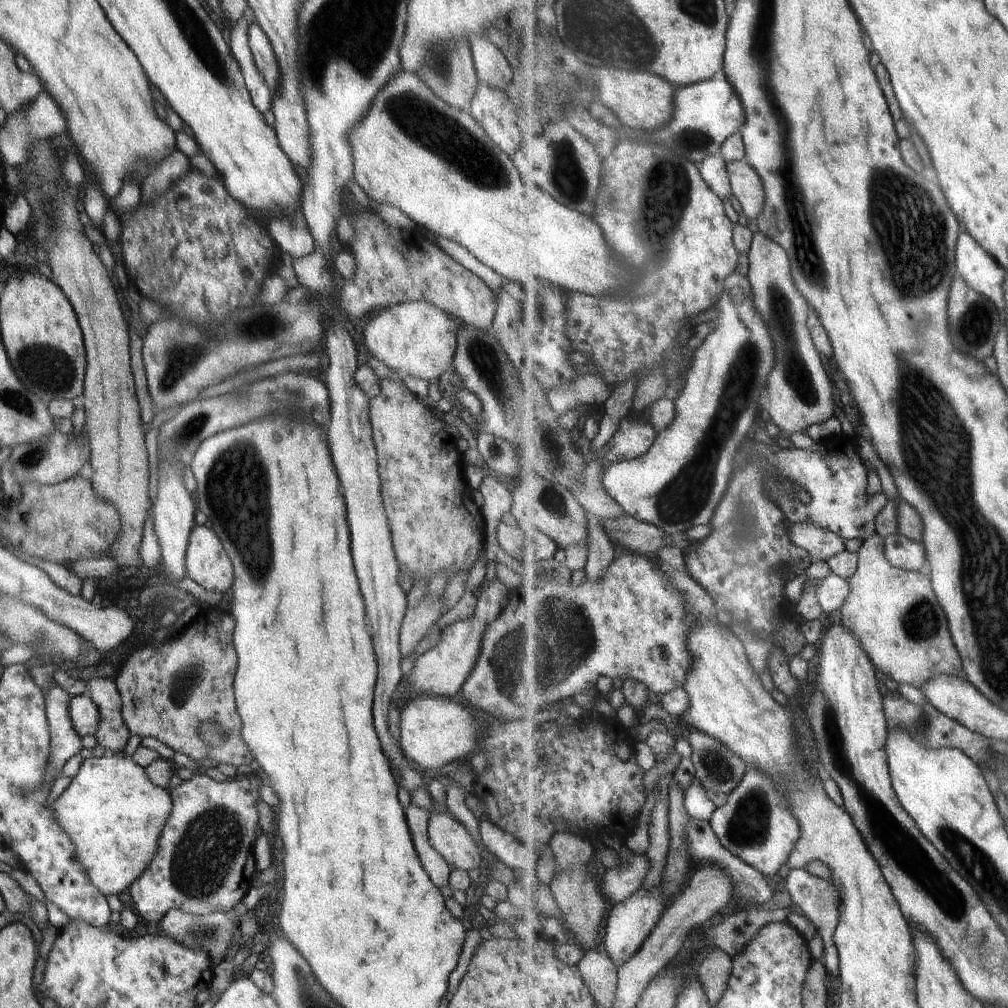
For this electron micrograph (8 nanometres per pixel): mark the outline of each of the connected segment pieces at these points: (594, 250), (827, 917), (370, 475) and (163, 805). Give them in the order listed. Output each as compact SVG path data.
M403 70L392 76L376 93L374 100L371 100L368 112L358 123L354 124L347 137L353 158L353 180L358 182L358 186L362 188L374 204L377 206L392 205L399 208L410 220L434 233L436 237L442 237L463 246L476 260L490 267L501 277L516 282L527 281L528 279L544 279L564 288L564 290L576 291L582 294L585 292L585 294L602 297L607 297L608 294L616 292L618 288L622 288L628 282L630 274L614 258L614 252L610 250L612 245L609 244L606 238L604 228L592 216L581 213L576 209L568 208L536 182L533 185L523 182L519 178L519 172L516 170L511 157L504 153L501 148L498 148L491 138L488 138L488 135L470 114L452 108L449 104L440 100L431 91L431 88L428 88L428 85L420 80L416 73Z
M807 868L792 869L786 880L786 888L790 892L794 904L800 906L804 910L804 914L815 924L816 930L818 930L823 937L823 959L827 969L832 974L830 990L833 998L834 994L840 994L841 988L841 986L838 986L838 982L841 981L841 958L839 955L839 948L835 941L835 934L841 921L841 890L834 882L812 874Z
M336 323L334 328L326 328L322 347L330 359L325 384L329 392L330 408L332 408L332 420L326 428L328 446L334 460L336 474L342 484L342 494L346 498L348 522L350 522L350 534L352 534L352 560L354 560L356 576L360 580L364 604L368 608L370 636L378 667L372 716L384 755L394 766L393 770L398 774L399 784L404 786L412 797L418 788L425 786L424 778L406 762L399 742L391 738L388 722L390 698L394 694L395 686L398 686L403 679L400 670L402 654L399 630L407 611L407 594L398 583L399 564L395 557L393 536L381 497L381 478L369 417L369 398L354 380L357 371L356 348L354 340L350 338L342 323Z
M106 754L84 759L68 788L53 802L52 810L54 820L58 821L66 836L72 840L78 862L88 880L106 897L108 894L122 894L148 868L150 860L154 860L162 826L172 812L172 800L169 791L154 786L146 778L144 769L131 758Z

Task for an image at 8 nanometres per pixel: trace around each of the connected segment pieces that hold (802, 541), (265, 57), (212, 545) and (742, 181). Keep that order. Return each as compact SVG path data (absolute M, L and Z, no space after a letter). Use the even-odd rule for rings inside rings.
M808 520L801 525L793 524L790 532L794 542L810 552L813 562L829 562L830 559L847 551L845 538Z
M254 21L248 25L247 39L249 47L265 83L273 91L279 83L280 71L277 58L264 31Z
M194 526L191 530L185 564L186 575L200 586L222 593L232 588L232 561L210 528Z
M732 161L728 170L733 184L733 194L743 206L745 214L755 231L760 230L759 218L766 204L763 176L747 161Z

